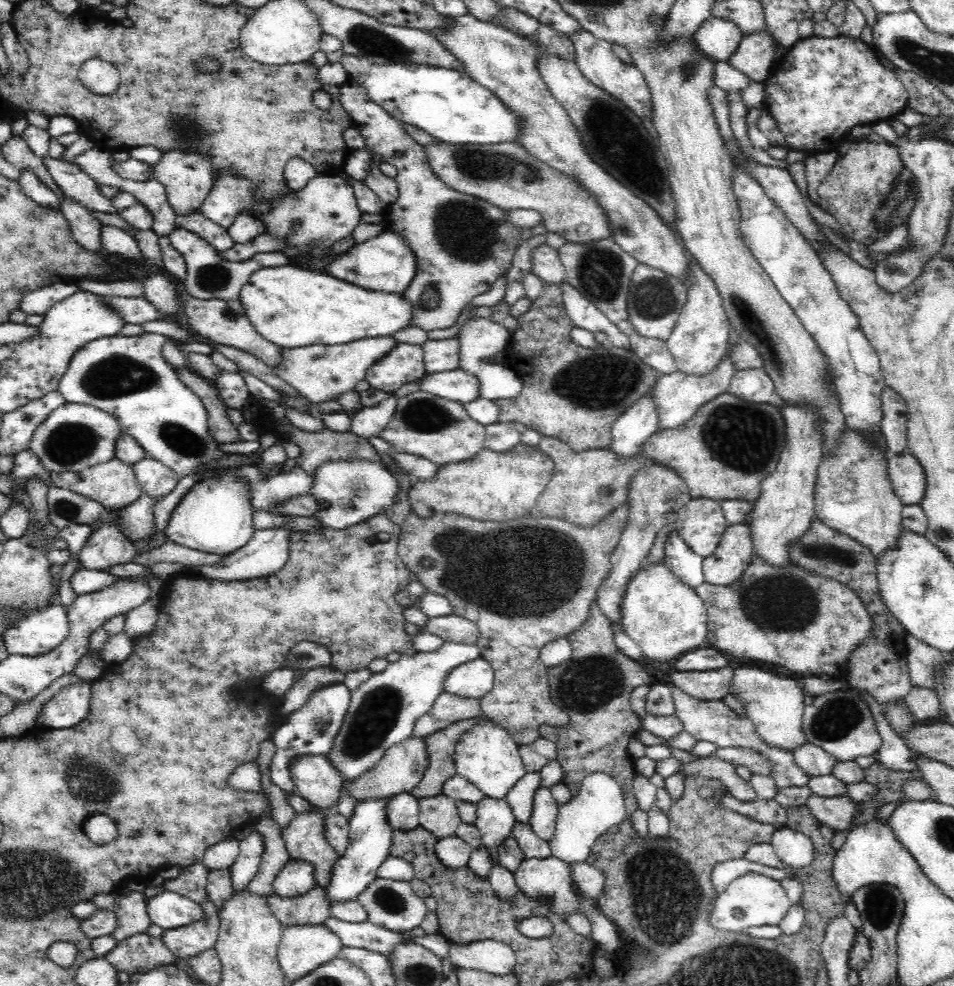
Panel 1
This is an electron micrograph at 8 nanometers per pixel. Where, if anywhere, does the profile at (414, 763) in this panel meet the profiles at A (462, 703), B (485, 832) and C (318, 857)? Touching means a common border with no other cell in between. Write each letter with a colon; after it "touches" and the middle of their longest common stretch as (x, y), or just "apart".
A: touches (418, 737)
B: apart
C: apart

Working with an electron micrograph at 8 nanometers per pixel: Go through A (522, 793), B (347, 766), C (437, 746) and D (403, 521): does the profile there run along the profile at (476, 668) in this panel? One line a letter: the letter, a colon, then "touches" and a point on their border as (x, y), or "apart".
A: apart
B: touches (456, 667)
C: apart
D: touches (493, 675)

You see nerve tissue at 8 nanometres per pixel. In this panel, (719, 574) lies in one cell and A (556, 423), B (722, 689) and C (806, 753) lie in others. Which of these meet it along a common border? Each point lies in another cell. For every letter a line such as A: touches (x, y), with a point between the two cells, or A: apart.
A: apart
B: apart
C: apart

